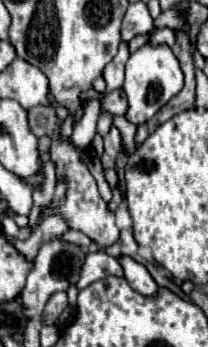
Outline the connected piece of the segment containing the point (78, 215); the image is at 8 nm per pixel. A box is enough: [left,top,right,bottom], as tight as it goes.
[28,107,118,249]

